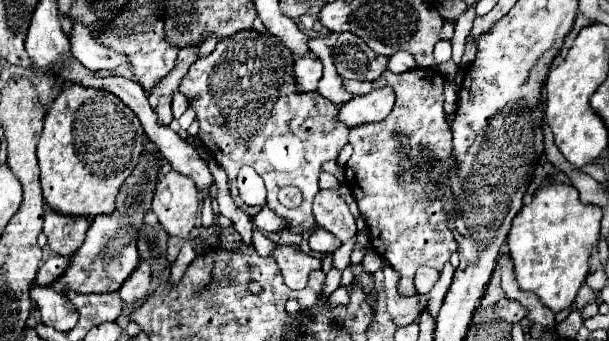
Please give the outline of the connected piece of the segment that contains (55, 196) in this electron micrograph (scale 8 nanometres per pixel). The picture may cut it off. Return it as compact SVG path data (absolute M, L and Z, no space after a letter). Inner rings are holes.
M69 84L51 104L37 144L43 202L63 216L99 216L115 208L121 184L143 152L143 128L117 96Z

